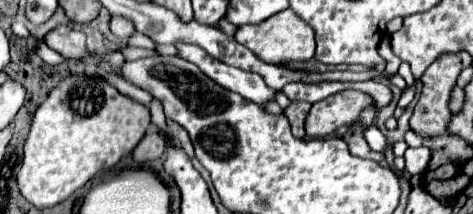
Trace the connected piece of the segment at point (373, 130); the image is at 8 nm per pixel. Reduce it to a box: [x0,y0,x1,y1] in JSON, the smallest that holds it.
[365,125,387,152]

